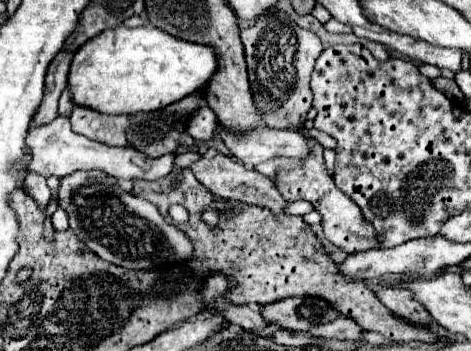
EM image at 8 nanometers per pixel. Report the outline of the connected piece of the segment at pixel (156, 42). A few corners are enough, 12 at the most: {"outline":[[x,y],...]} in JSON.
{"outline":[[118,26],[72,58],[72,104],[152,112],[202,90],[210,46]]}

